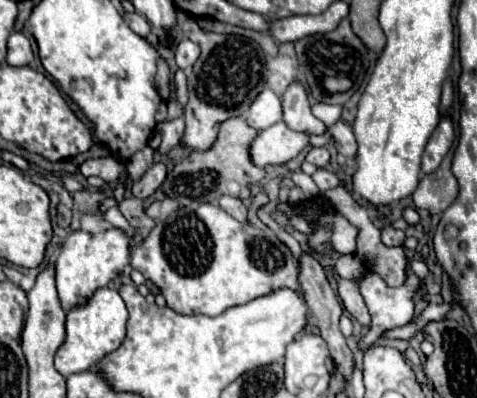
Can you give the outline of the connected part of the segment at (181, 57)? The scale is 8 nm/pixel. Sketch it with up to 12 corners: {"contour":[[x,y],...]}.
{"contour":[[188,40],[176,48],[176,64],[192,68],[200,56],[200,46]]}

